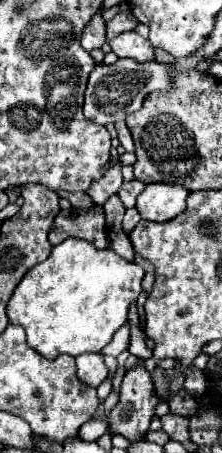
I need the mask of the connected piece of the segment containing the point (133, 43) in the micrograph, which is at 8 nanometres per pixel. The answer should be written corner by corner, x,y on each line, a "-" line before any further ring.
123,32
111,40
111,48
119,58
133,58
139,64
155,60
155,50
151,42
137,32

